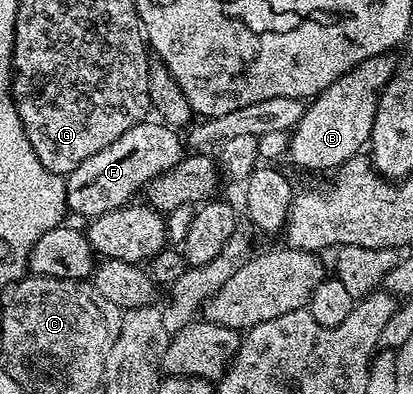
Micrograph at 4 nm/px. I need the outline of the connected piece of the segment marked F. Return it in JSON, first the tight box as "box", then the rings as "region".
{"box":[63,119,184,221],"region":[[[145,119],[136,126],[132,126],[122,133],[116,141],[112,141],[104,149],[98,149],[94,157],[86,157],[76,169],[70,172],[63,180],[63,202],[68,211],[73,211],[84,216],[85,220],[91,221],[97,219],[102,213],[109,212],[112,209],[127,206],[135,193],[139,194],[150,180],[160,176],[162,172],[169,171],[184,156],[183,140],[178,139],[179,132],[168,124],[157,120]]]}

